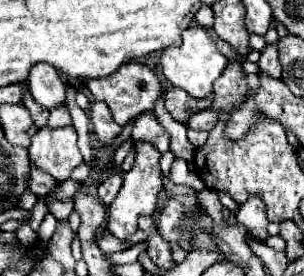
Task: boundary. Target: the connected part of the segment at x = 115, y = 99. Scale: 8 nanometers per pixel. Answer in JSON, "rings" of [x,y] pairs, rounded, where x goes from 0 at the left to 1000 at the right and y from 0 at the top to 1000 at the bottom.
{"rings":[[[451,221],[411,228],[405,243],[391,243],[372,272],[352,272],[345,286],[286,286],[280,308],[319,366],[345,366],[359,380],[372,431],[391,453],[411,453],[438,417],[457,417],[484,395],[503,395],[503,380],[510,380],[510,366],[516,366],[516,351],[530,344],[530,322],[536,322],[523,279],[484,236],[451,228]]]}

